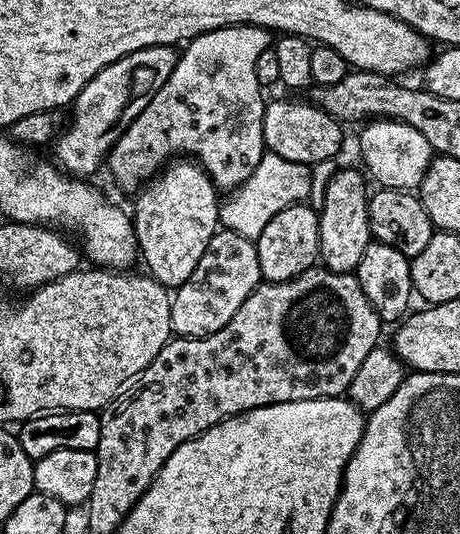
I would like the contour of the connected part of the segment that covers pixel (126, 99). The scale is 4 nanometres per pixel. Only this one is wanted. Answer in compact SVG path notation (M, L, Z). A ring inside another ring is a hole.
M153 45L140 51L132 51L116 63L108 63L83 89L72 102L74 114L68 117L64 131L59 132L53 142L53 160L67 174L79 179L93 178L98 168L103 168L104 158L111 147L118 142L122 132L132 124L136 115L148 107L148 103L168 83L168 75L178 62L179 50L173 45Z

